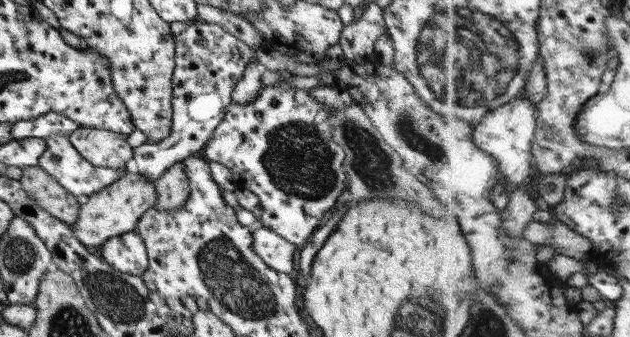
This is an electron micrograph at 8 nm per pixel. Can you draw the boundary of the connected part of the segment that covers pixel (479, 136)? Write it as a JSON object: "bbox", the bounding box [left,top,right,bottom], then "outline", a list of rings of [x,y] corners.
{"bbox":[473,95,539,186],"outline":[[[526,95],[519,96],[494,110],[476,125],[473,141],[496,158],[500,172],[509,186],[522,184],[532,172],[533,140],[536,138],[539,106]]]}

